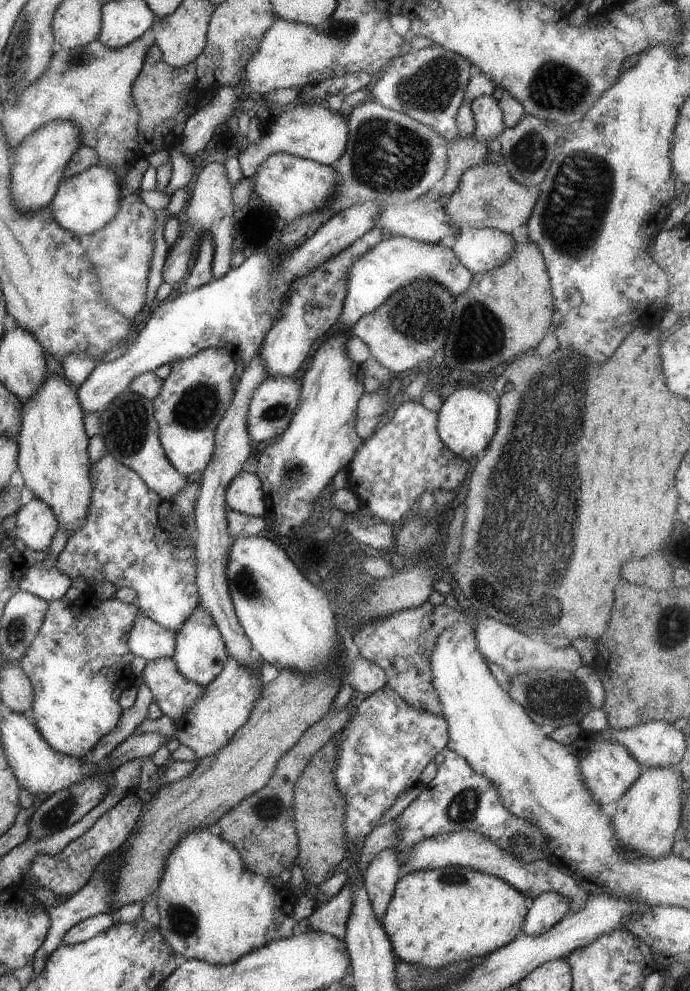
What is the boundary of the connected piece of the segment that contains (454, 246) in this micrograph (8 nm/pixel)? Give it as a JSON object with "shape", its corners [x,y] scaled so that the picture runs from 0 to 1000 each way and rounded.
{"shape":[[[672,229],[651,247],[664,262],[687,276],[722,271],[746,252],[746,243],[739,235],[707,229]]]}

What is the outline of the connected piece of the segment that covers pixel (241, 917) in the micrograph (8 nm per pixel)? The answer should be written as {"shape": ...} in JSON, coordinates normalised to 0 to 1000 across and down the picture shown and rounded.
{"shape":[[[299,835],[287,837],[286,839],[278,839],[255,853],[255,856],[249,857],[246,864],[242,865],[241,876],[232,887],[226,904],[232,921],[228,934],[230,935],[235,945],[239,945],[246,957],[262,969],[287,968],[309,974],[332,974],[342,971],[346,967],[351,967],[355,963],[380,957],[384,953],[388,953],[396,949],[423,946],[430,939],[429,934],[435,919],[429,912],[435,906],[426,902],[423,896],[420,896],[420,892],[409,889],[404,884],[387,887],[384,884],[362,880],[352,873],[348,861],[341,857],[341,854],[335,853],[330,849],[326,849],[310,836]]]}

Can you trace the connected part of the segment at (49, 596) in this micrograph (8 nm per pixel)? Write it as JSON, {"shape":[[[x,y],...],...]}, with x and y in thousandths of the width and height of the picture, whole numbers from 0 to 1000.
{"shape":[[[48,571],[36,573],[26,581],[26,587],[32,596],[41,596],[68,606],[86,606],[101,595],[104,584],[99,580],[90,579],[80,571],[70,575]]]}

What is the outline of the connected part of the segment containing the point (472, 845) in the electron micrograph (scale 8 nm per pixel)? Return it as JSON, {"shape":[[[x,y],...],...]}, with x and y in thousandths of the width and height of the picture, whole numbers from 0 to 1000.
{"shape":[[[678,837],[610,848],[597,855],[596,859],[584,863],[584,868],[580,870],[583,870],[583,882],[614,877],[672,875],[714,885],[725,885],[732,891],[742,893],[751,900],[762,904],[767,910],[786,901],[806,901],[825,910],[820,924],[842,919],[854,905],[836,888],[812,880],[812,877],[799,869],[791,867],[755,869],[745,861],[719,852],[719,849]]]}

